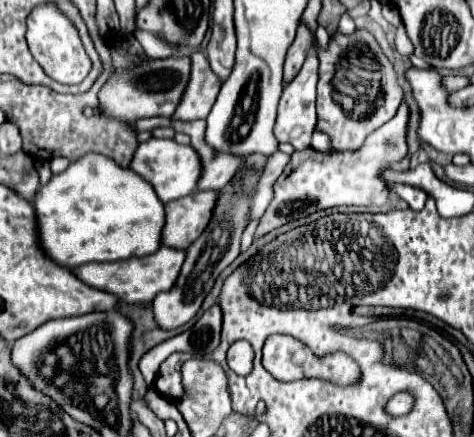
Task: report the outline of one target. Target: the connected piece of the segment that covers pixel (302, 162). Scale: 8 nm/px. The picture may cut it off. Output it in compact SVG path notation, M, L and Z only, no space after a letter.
M400 105L394 119L384 123L380 129L376 129L366 143L354 151L354 153L336 153L336 151L316 151L312 147L304 151L296 151L292 155L292 161L282 173L282 177L274 185L274 199L268 205L266 213L260 219L260 225L256 229L256 237L262 237L264 233L294 221L298 217L306 217L314 211L336 207L336 205L384 205L388 199L388 185L378 177L380 169L394 165L406 155L406 121L408 121L408 107Z

